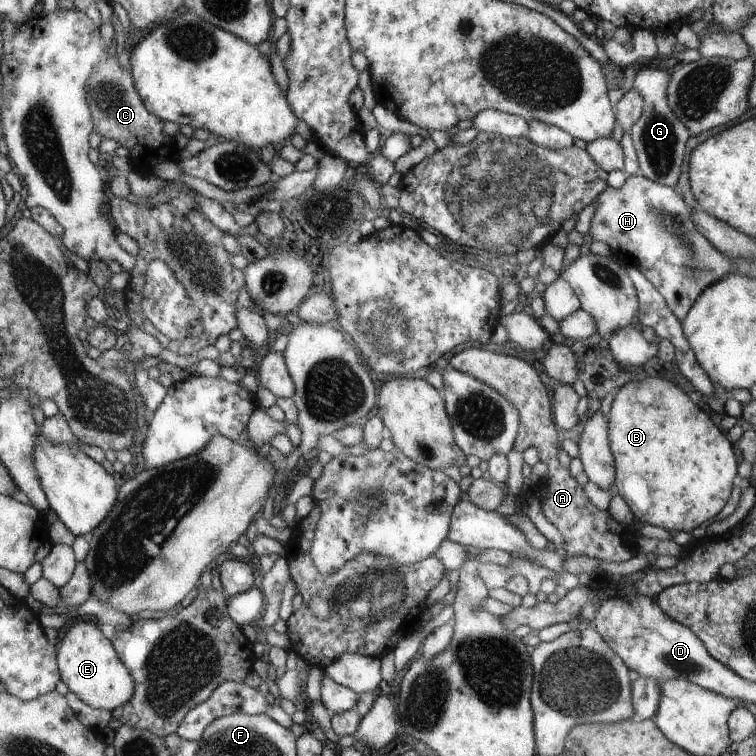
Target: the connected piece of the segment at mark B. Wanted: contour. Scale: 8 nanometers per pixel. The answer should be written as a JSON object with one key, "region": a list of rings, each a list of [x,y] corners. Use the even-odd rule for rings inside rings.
{"region":[[[656,376],[628,381],[618,390],[609,414],[612,450],[616,450],[616,462],[620,462],[619,495],[630,507],[638,525],[648,523],[674,533],[679,530],[690,533],[726,506],[738,460],[730,440],[716,428],[712,418],[692,402],[690,394]]]}

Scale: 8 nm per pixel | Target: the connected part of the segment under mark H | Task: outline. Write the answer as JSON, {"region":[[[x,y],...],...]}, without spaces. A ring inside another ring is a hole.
{"region":[[[638,173],[626,174],[626,180],[620,188],[607,185],[607,188],[596,196],[594,205],[596,205],[596,212],[589,228],[593,240],[608,244],[614,258],[638,267],[654,288],[662,294],[668,308],[679,321],[687,317],[688,310],[695,304],[696,298],[708,286],[714,285],[718,278],[726,276],[728,256],[724,256],[724,253],[713,243],[708,242],[704,234],[700,234],[696,222],[692,220],[690,208],[684,204],[680,194],[676,194],[672,188],[659,182],[652,182]]]}

